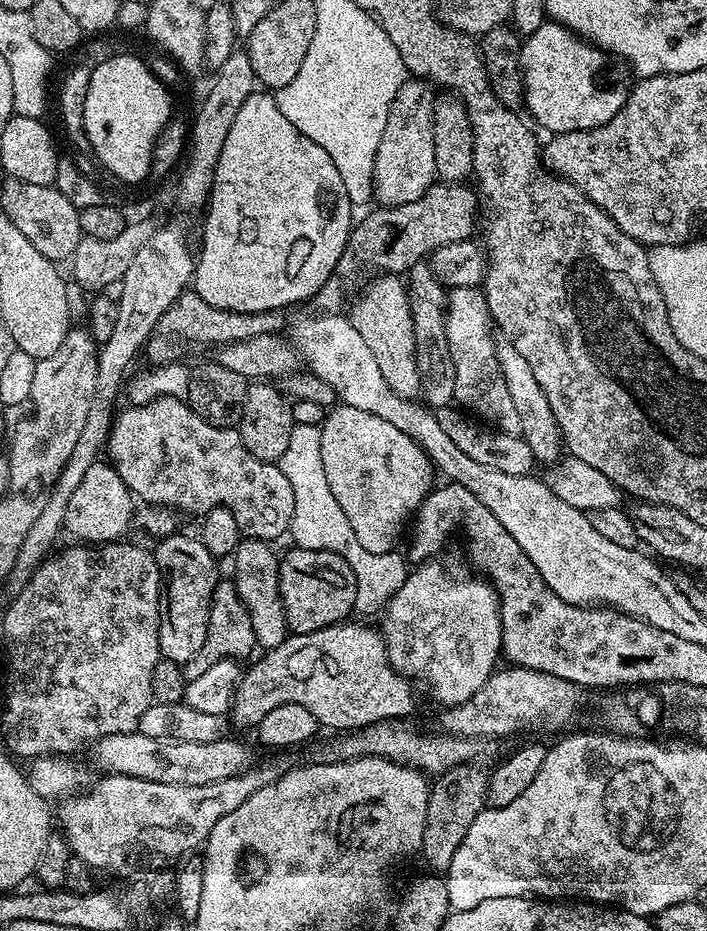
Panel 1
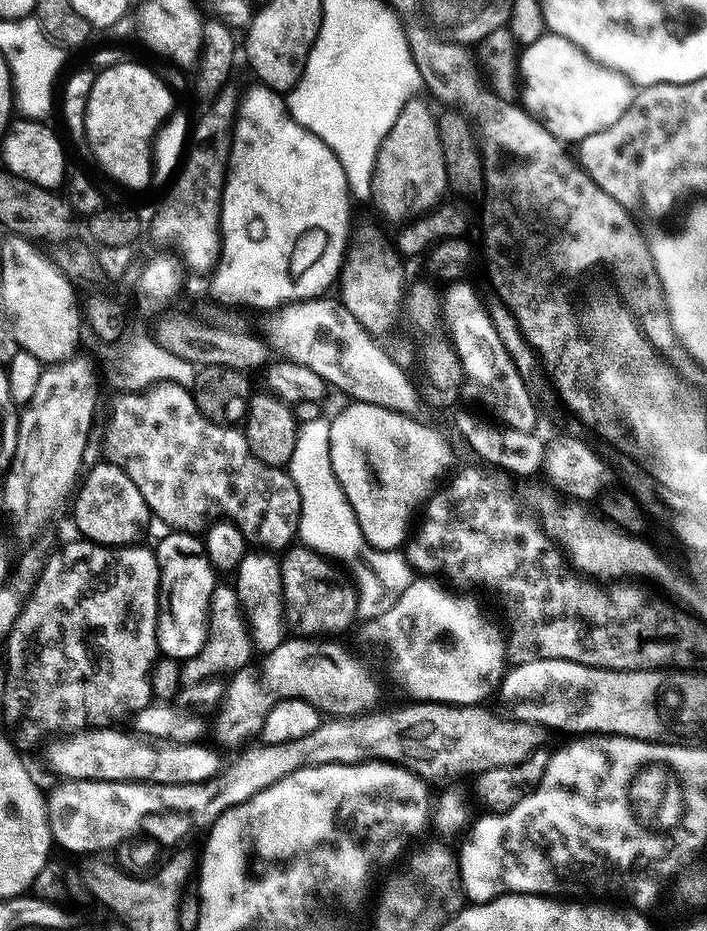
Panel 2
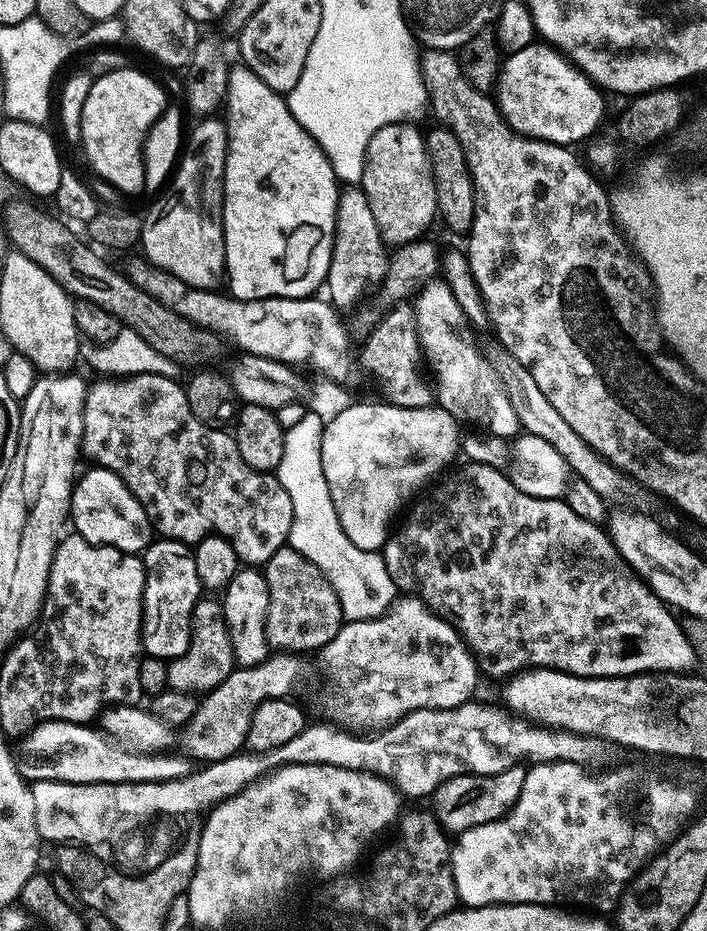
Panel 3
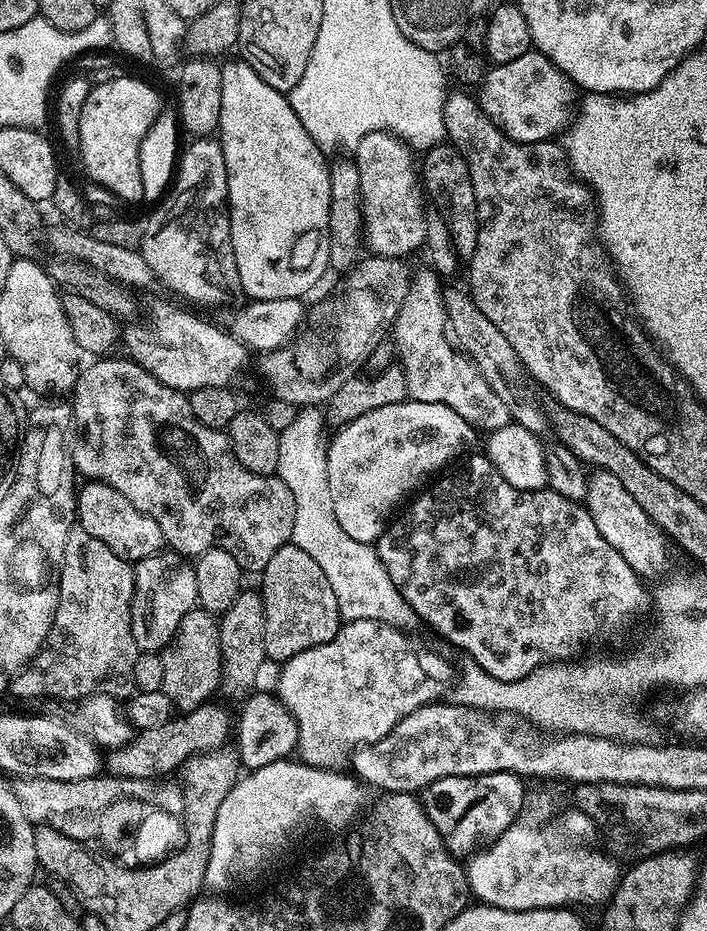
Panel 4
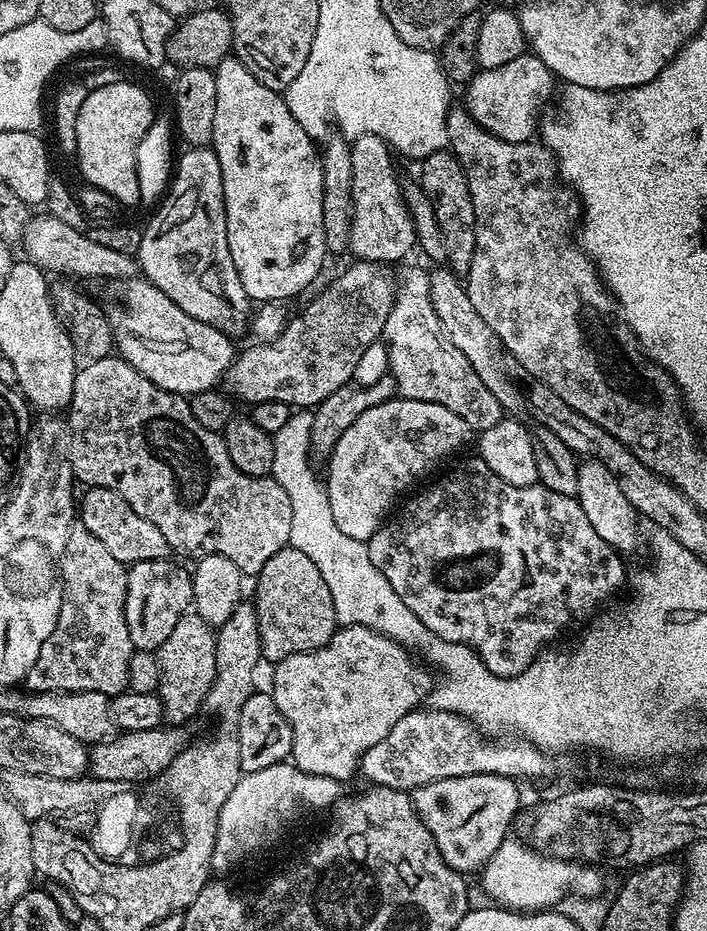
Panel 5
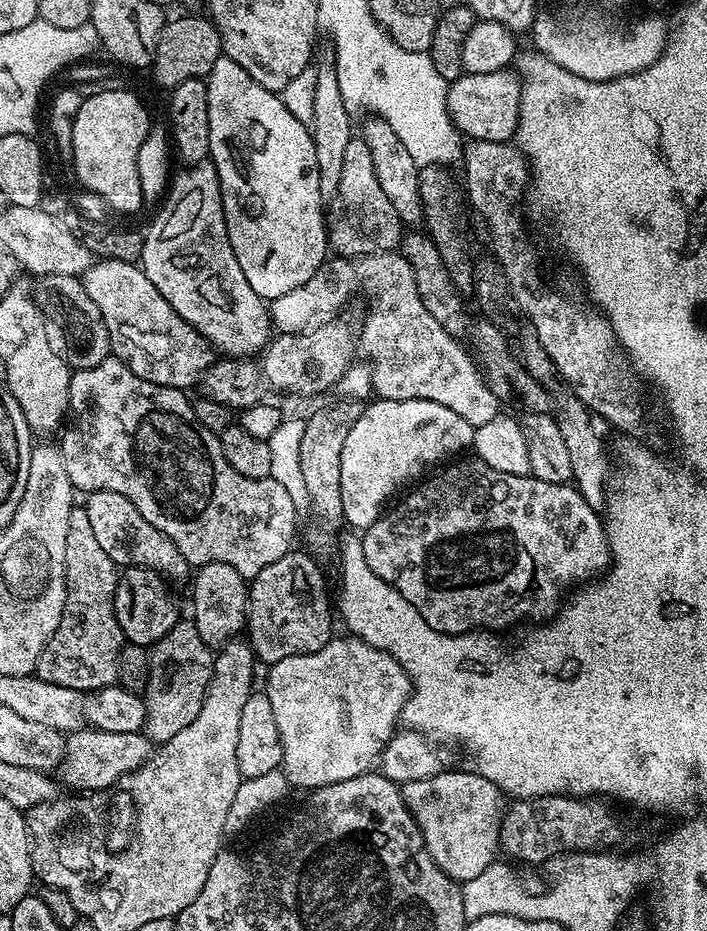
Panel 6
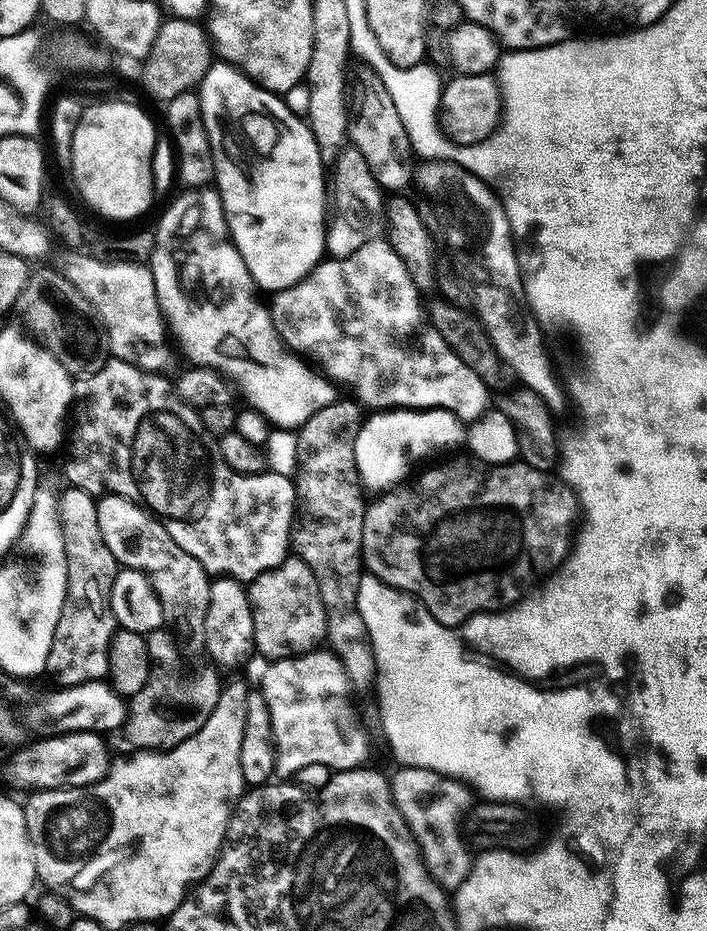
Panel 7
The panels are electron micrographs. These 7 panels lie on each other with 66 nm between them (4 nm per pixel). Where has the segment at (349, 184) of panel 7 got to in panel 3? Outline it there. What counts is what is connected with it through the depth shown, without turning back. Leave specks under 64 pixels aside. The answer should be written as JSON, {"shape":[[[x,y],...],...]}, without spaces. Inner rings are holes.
{"shape":[[[408,122],[386,124],[376,132],[375,139],[368,144],[362,187],[366,198],[372,201],[370,211],[387,247],[397,248],[425,235],[424,230],[437,215],[437,191],[434,190],[426,140],[415,125]]]}

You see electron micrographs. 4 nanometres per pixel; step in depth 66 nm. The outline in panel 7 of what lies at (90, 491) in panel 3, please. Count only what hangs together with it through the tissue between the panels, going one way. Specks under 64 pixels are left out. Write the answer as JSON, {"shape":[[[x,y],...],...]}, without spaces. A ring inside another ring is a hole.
{"shape":[[[104,494],[96,500],[96,510],[98,516],[98,530],[102,532],[102,542],[106,542],[106,547],[110,549],[110,554],[114,554],[117,565],[125,568],[133,568],[144,573],[152,583],[152,588],[156,592],[156,602],[159,611],[164,611],[164,616],[168,620],[173,620],[182,631],[188,636],[199,637],[204,631],[204,615],[206,614],[206,602],[208,601],[208,585],[210,574],[166,530],[157,522],[152,513],[145,508],[135,504],[133,500],[127,500],[121,496]]]}

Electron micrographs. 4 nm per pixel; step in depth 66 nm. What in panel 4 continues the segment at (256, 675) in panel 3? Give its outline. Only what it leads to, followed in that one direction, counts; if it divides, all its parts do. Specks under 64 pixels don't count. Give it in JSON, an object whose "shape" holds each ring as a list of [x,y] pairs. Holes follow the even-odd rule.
{"shape":[[[217,702],[199,704],[193,712],[177,715],[166,726],[158,726],[158,730],[139,731],[125,748],[113,748],[107,753],[106,768],[113,776],[122,779],[148,779],[167,777],[167,772],[183,769],[184,763],[192,756],[200,756],[203,752],[214,752],[229,743],[234,732],[234,716]]]}

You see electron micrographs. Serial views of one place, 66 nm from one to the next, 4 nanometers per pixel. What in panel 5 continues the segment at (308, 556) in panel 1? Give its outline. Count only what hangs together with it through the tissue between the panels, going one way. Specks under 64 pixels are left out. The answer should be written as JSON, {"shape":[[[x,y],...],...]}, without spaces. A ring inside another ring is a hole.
{"shape":[[[291,546],[278,550],[278,554],[262,566],[254,583],[260,655],[267,663],[269,660],[269,665],[275,666],[294,654],[306,654],[328,645],[338,627],[334,598],[330,598],[330,590],[318,566],[314,566],[302,550]]]}

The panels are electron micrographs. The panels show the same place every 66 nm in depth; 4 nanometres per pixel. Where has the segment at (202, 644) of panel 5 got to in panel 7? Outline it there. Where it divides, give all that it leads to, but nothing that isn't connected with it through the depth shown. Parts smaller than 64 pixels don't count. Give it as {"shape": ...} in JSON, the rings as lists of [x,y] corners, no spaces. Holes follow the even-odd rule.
{"shape":[[[153,630],[146,639],[153,662],[150,678],[138,694],[131,696],[122,732],[128,735],[133,749],[167,750],[190,738],[210,718],[210,710],[214,710],[220,697],[221,673],[208,662],[191,664],[179,642],[168,632]]]}

